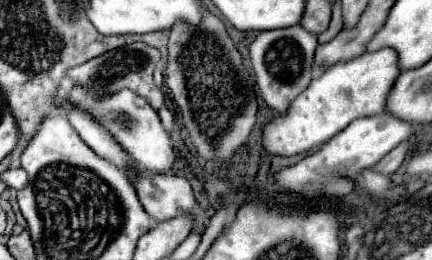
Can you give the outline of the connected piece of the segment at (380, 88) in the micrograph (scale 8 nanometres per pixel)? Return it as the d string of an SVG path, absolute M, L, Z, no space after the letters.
M386 49L376 51L374 55L364 53L356 59L350 59L350 63L336 63L334 67L328 67L322 75L310 81L308 89L290 103L286 113L274 117L266 125L262 147L270 155L300 155L314 149L314 145L318 147L326 143L356 119L380 115L384 111L386 91L390 91L398 73L398 67L394 67L394 51Z

